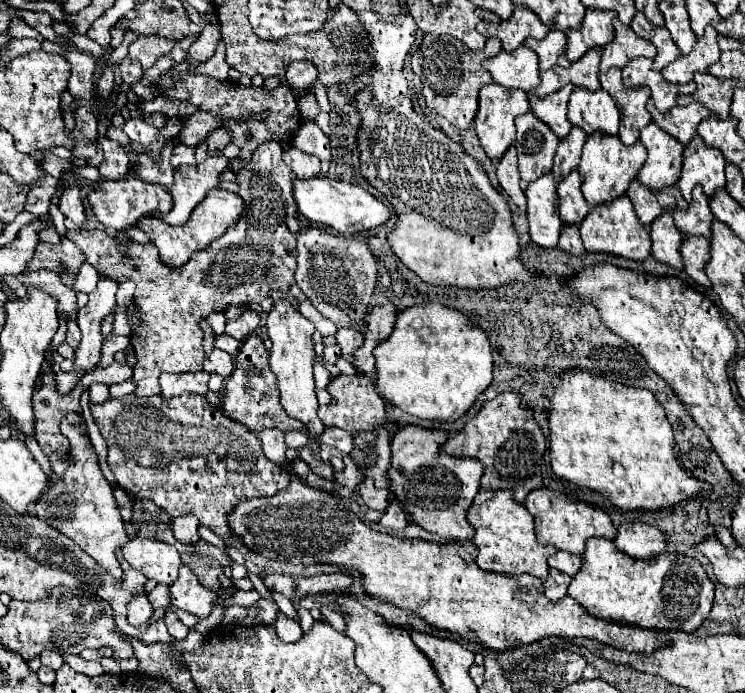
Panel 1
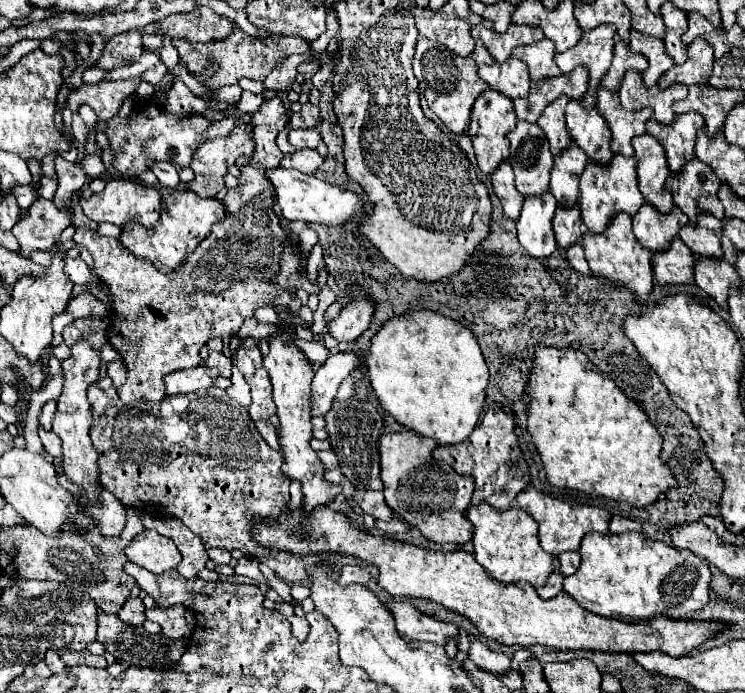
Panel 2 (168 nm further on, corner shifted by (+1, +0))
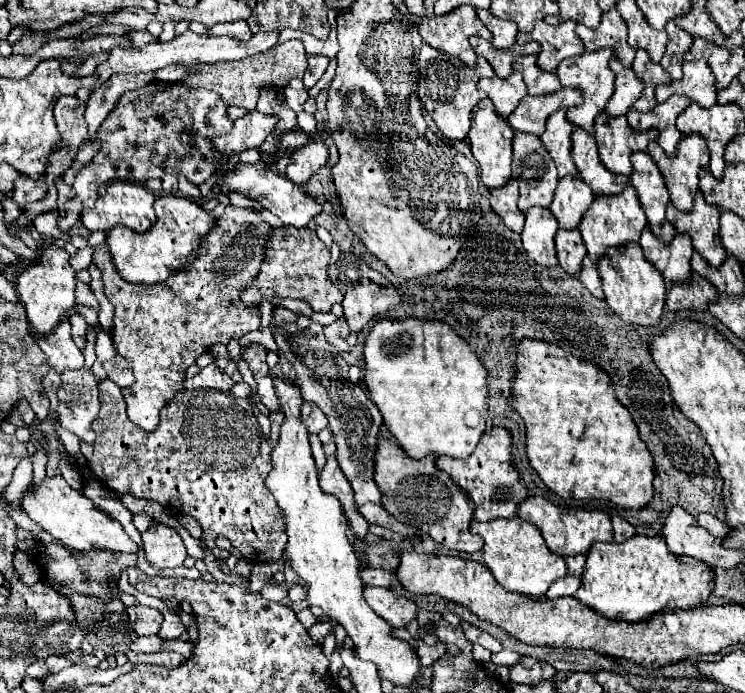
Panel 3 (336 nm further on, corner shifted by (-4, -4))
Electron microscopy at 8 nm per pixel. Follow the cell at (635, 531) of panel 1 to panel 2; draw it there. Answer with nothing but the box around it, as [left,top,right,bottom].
[609,517,641,533]

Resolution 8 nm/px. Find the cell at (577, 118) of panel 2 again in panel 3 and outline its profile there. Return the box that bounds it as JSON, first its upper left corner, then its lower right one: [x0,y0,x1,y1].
[572,129,628,197]

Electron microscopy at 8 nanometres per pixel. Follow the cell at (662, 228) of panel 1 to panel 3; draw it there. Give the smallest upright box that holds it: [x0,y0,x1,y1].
[666,273,718,311]

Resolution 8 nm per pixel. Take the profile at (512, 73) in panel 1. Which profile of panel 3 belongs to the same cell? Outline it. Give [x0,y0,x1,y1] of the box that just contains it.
[478,73,526,119]

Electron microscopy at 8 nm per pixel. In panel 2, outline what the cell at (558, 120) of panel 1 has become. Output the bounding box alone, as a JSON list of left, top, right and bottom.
[537,97,571,157]

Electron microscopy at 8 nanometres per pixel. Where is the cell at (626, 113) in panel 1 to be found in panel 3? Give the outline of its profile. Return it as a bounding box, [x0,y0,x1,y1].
[594,113,656,175]

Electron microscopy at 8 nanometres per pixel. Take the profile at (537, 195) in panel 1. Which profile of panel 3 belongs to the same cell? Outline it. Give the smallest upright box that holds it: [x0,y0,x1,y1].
[520,207,558,267]

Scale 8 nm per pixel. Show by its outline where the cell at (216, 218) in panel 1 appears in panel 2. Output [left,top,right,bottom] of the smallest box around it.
[121,191,225,271]

